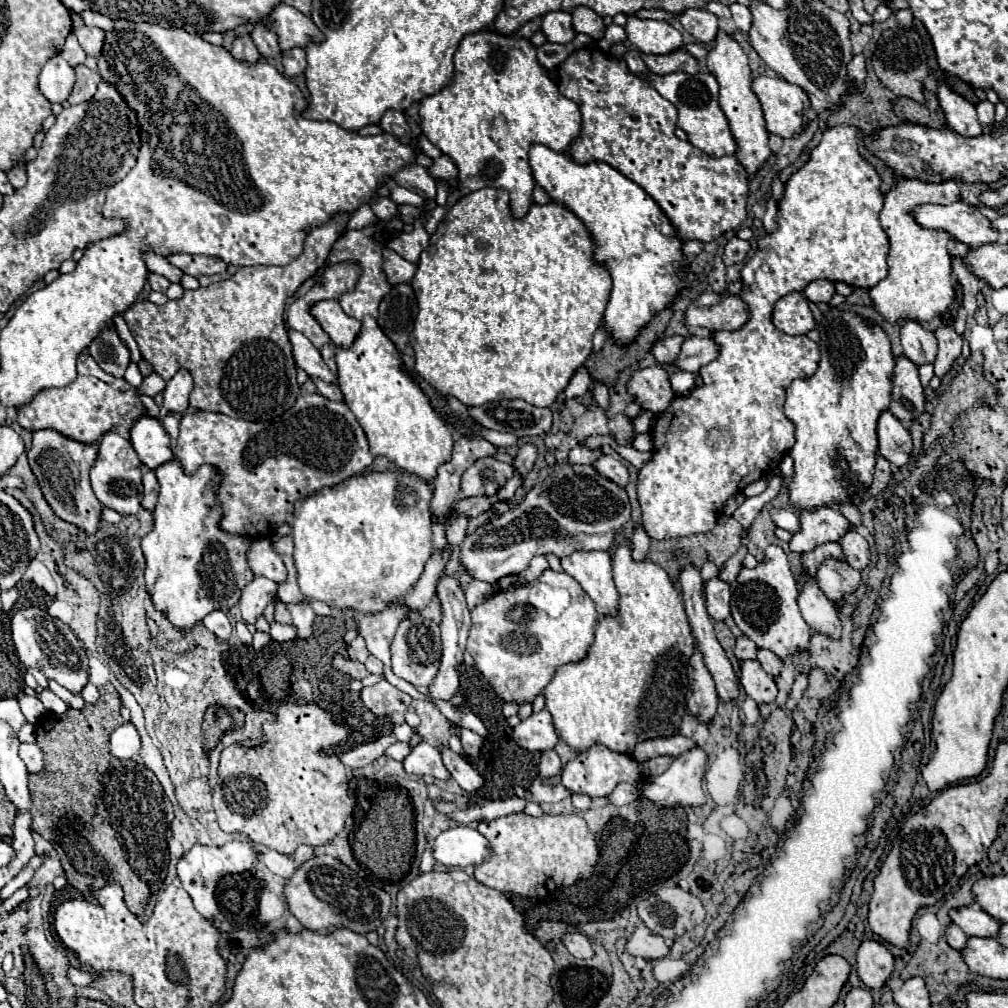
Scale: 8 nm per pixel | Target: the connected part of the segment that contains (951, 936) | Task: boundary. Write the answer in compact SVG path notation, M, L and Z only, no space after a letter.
M950 924L950 926L946 928L946 940L948 940L948 944L950 944L952 948L956 948L956 950L964 950L964 948L966 948L966 940L968 940L968 936L966 936L956 924Z

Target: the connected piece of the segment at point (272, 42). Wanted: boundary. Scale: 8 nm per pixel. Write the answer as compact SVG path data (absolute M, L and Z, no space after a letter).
M256 24L254 32L250 34L260 56L262 58L276 58L280 54L280 46L278 46L278 36L270 30L266 30L264 24Z

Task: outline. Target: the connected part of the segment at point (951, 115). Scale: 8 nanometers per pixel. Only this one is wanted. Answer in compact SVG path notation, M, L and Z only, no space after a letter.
M946 84L938 86L938 100L946 114L946 122L950 130L968 138L982 134L982 126L976 118L976 108L970 102L966 102L962 96L952 92Z

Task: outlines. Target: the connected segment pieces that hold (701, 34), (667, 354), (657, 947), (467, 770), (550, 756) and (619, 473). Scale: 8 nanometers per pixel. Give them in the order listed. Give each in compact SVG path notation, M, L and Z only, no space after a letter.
M684 10L680 14L680 22L686 32L690 32L698 42L712 42L718 34L718 18L708 10Z
M670 336L666 340L658 340L652 346L652 354L660 364L672 364L678 358L678 350L680 350L682 342L684 342L682 336Z
M638 926L634 930L634 934L628 938L626 950L632 956L640 956L644 960L656 960L670 954L670 948L664 942L664 938L660 934L650 932L646 926Z
M450 748L442 750L442 758L444 758L444 766L448 768L448 772L452 774L452 778L460 784L462 790L466 792L476 792L484 786L482 776L474 770L472 764L468 764L466 760L462 760L456 752L452 752Z
M548 750L542 754L540 758L540 766L538 766L538 776L542 778L544 784L558 784L560 782L560 772L562 772L562 764L560 758L554 750Z
M602 456L602 458L594 464L594 468L596 468L602 476L610 478L612 482L616 482L618 486L626 486L628 480L630 480L630 474L628 474L626 466L624 466L620 460L612 458L612 456Z

